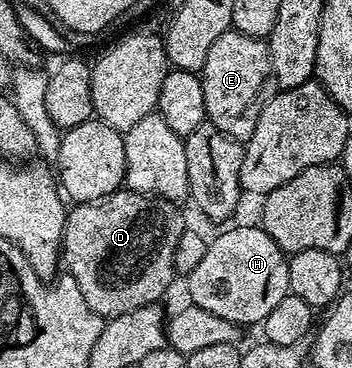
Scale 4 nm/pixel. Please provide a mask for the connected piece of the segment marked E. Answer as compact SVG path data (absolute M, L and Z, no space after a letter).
M233 29L220 33L208 52L208 61L204 61L200 78L208 122L228 137L239 141L250 139L264 105L276 94L278 87L272 73L269 42Z

